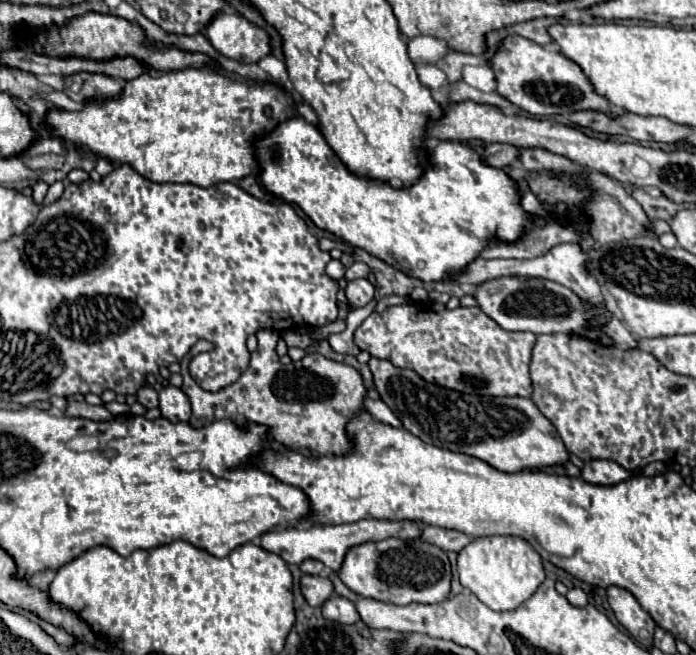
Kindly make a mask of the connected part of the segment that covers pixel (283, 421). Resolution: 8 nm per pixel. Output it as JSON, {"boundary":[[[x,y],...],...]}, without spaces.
{"boundary":[[[259,330],[257,340],[259,348],[251,354],[249,368],[237,382],[233,382],[233,386],[227,386],[219,392],[207,392],[199,388],[189,376],[189,358],[211,351],[212,343],[199,340],[181,360],[181,390],[193,404],[193,418],[189,424],[201,428],[221,418],[231,418],[237,424],[259,422],[269,426],[269,438],[273,442],[285,444],[291,450],[311,450],[315,456],[345,456],[353,452],[355,440],[347,434],[347,422],[365,410],[363,400],[367,398],[367,386],[363,376],[353,366],[333,362],[317,352],[305,354],[301,362],[283,366],[275,352],[275,330]]]}

